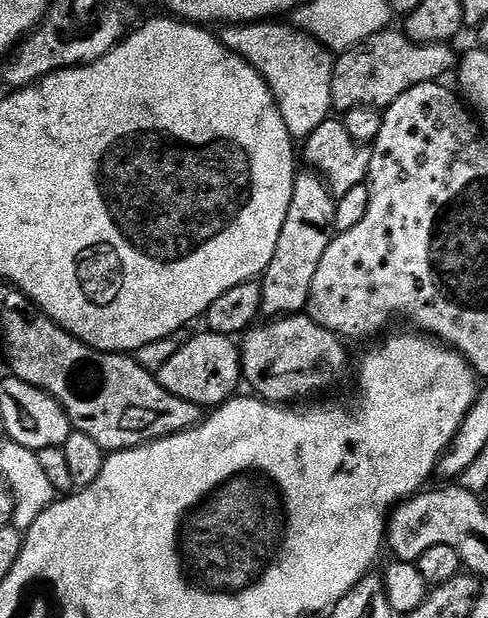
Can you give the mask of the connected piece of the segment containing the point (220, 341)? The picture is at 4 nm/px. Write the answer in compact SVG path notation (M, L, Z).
M200 331L198 336L187 340L165 366L158 370L161 386L176 398L185 398L204 409L211 410L236 395L235 387L243 380L241 348L232 337L219 336L215 332Z

